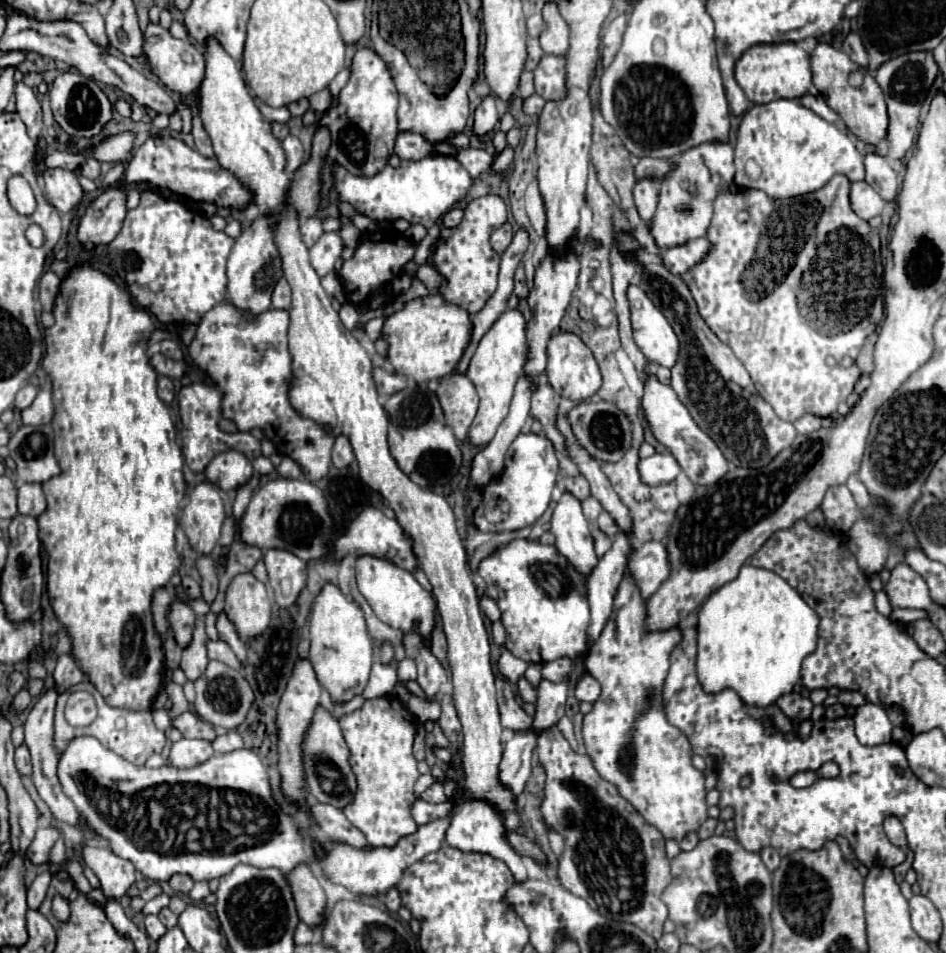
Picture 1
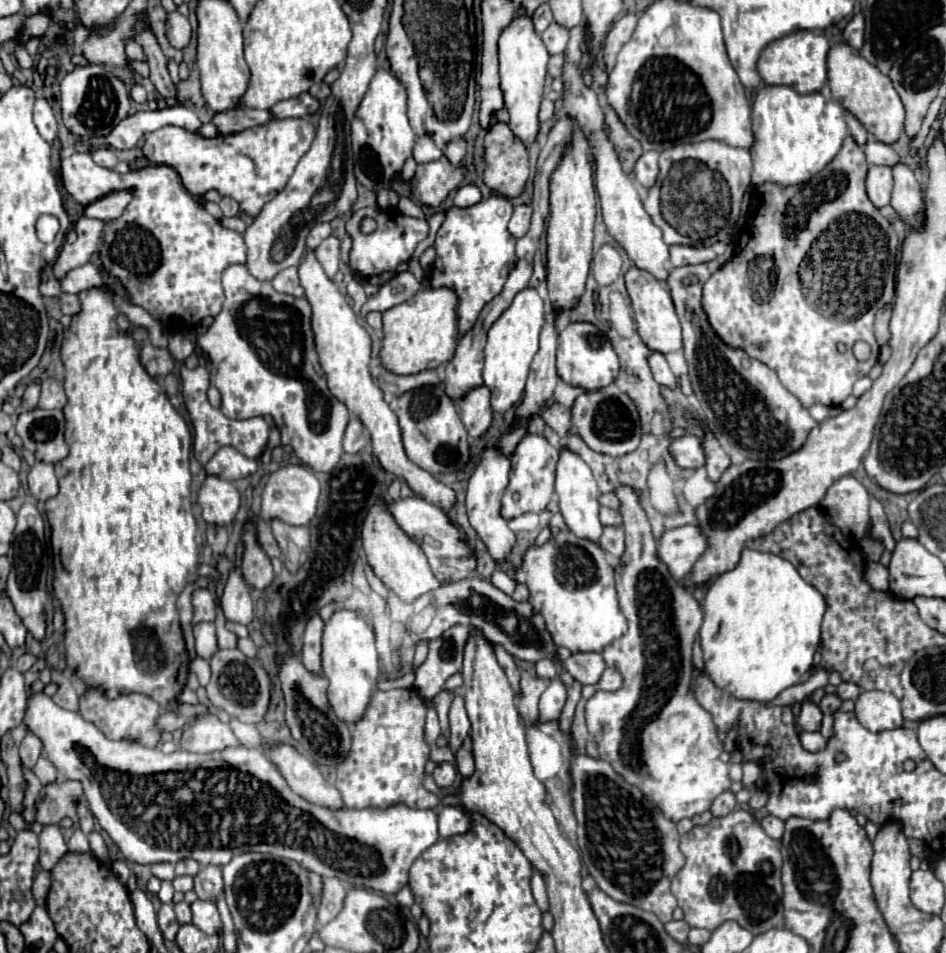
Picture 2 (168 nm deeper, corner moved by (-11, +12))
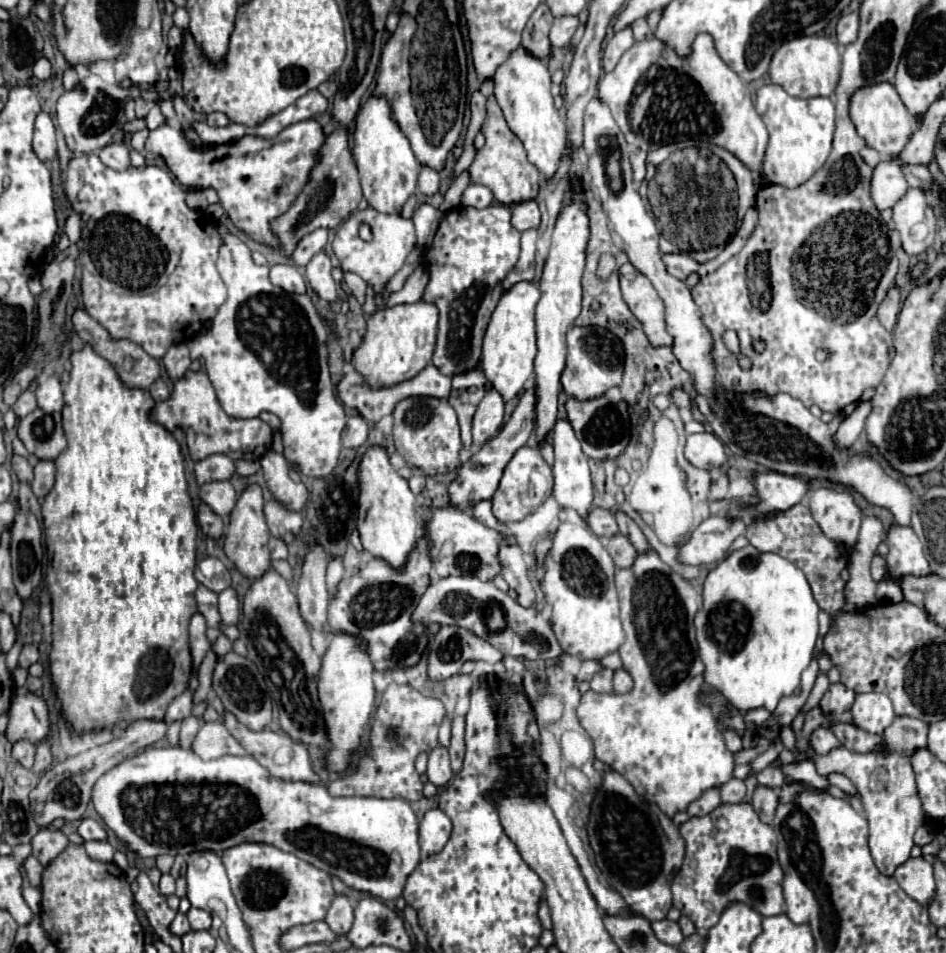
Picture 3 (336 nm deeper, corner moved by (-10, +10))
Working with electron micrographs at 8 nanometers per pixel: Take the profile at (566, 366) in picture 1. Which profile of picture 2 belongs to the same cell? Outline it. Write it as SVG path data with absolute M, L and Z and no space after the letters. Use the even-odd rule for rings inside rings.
M570 323L558 341L558 375L580 389L596 391L610 385L618 375L618 357L608 341L608 337L592 323Z

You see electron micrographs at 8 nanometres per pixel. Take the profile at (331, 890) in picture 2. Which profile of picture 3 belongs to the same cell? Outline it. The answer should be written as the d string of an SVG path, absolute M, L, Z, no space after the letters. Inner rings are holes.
M343 895L335 897L335 901L331 903L331 907L327 911L325 923L329 925L329 929L333 933L345 935L347 929L351 929L351 925L353 925L353 903L351 903L351 899L347 899Z

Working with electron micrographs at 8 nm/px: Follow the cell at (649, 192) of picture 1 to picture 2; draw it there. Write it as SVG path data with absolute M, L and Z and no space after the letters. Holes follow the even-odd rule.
M650 151L650 153L644 153L638 161L636 161L636 167L634 167L634 173L636 173L636 181L640 185L644 185L646 189L650 189L656 181L658 181L658 153L656 151Z

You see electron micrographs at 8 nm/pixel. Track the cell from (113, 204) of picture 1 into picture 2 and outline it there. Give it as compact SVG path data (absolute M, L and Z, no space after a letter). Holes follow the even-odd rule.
M86 215L78 219L76 223L78 239L72 245L64 245L54 263L54 275L58 279L62 279L70 269L88 263L88 259L98 251L102 243L104 227L106 227L106 221L102 219L90 219Z

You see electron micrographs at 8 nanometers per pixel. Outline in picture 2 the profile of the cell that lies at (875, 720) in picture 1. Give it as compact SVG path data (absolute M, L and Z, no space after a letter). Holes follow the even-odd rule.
M862 691L854 709L858 721L870 731L896 729L904 723L900 701L886 691Z

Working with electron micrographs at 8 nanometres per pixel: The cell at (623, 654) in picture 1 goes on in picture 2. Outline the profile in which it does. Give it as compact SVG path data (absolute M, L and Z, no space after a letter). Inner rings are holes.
M620 485L614 489L616 497L620 499L620 515L624 519L624 531L626 531L626 551L620 559L620 565L616 567L616 591L618 591L618 603L620 603L620 611L622 615L628 619L628 633L620 639L620 641L612 641L608 647L604 647L602 651L602 657L606 661L608 667L616 667L624 679L624 685L618 689L618 691L596 691L594 697L588 699L586 703L586 725L588 725L588 731L590 735L594 735L594 741L598 745L598 753L600 753L600 759L608 761L628 783L636 785L650 801L656 803L656 807L664 813L666 819L672 819L674 823L680 821L680 819L692 819L694 815L698 813L704 813L710 809L712 801L716 799L716 795L728 791L730 787L730 779L728 779L728 763L722 763L720 761L720 753L724 751L724 745L722 741L718 739L716 735L716 727L714 727L714 721L710 717L708 711L702 709L702 705L690 695L690 689L688 689L688 683L690 683L690 673L692 673L692 645L694 645L694 639L698 635L698 629L702 625L702 609L700 605L696 603L696 599L692 597L692 591L688 591L686 587L682 587L680 581L672 579L666 565L660 563L656 559L656 539L652 537L652 531L650 531L650 523L648 523L648 517L646 517L646 511L640 507L640 499L636 495L636 491L628 485Z

